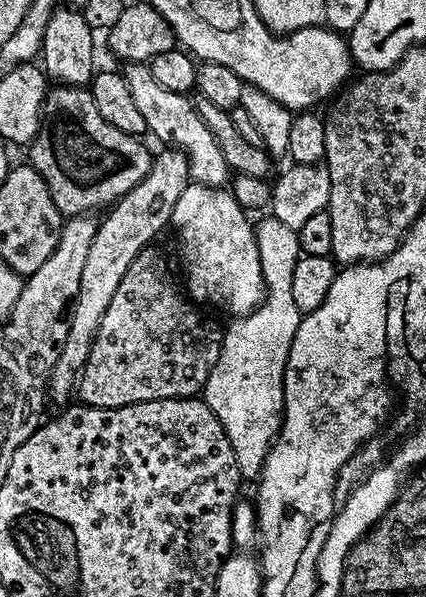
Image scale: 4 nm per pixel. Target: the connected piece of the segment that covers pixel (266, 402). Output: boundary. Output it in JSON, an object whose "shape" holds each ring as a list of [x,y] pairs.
{"shape":[[[273,215],[266,216],[261,225],[255,226],[258,253],[262,263],[262,273],[266,292],[260,306],[252,312],[235,318],[229,329],[225,328],[220,343],[220,354],[206,379],[202,390],[202,399],[218,415],[226,435],[230,439],[230,447],[234,447],[234,459],[238,463],[241,478],[259,478],[264,470],[264,460],[272,449],[280,426],[284,419],[284,372],[286,359],[290,355],[290,343],[294,343],[294,335],[300,326],[302,314],[294,304],[294,267],[302,256],[298,243],[298,232],[282,223]]]}

